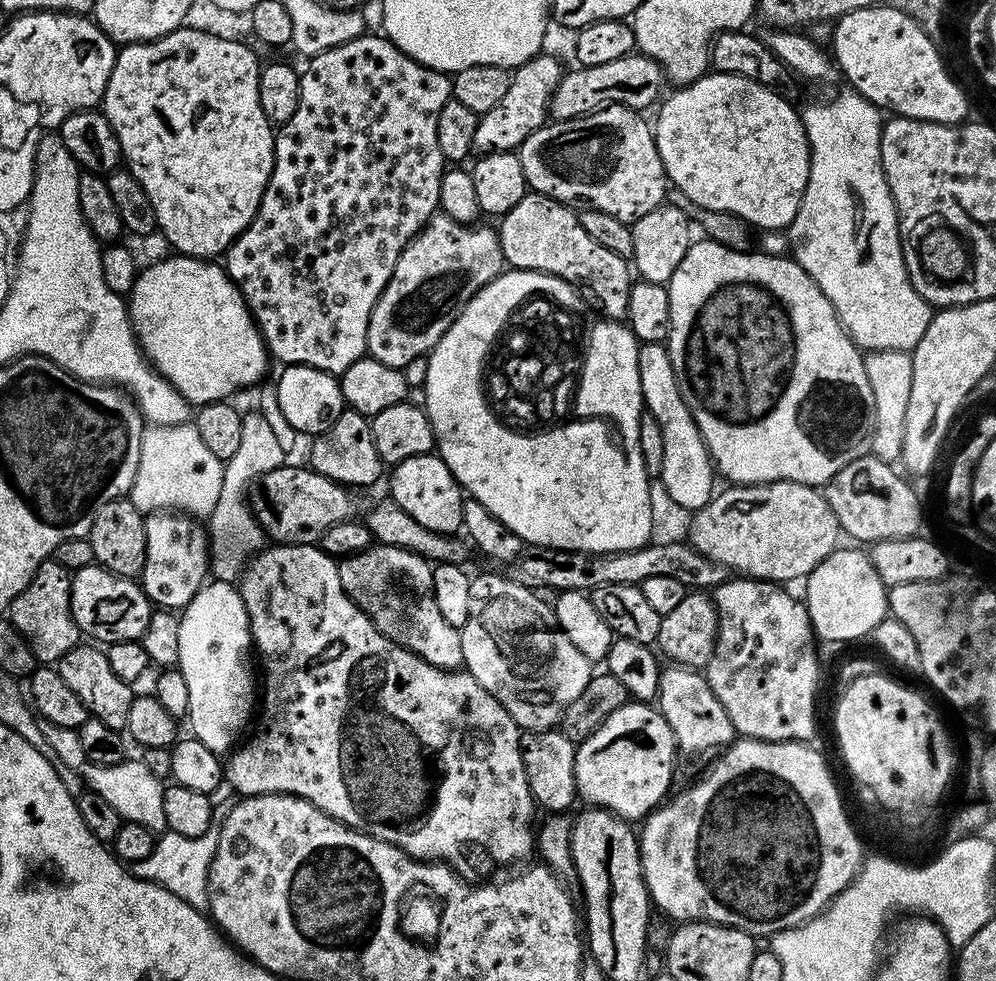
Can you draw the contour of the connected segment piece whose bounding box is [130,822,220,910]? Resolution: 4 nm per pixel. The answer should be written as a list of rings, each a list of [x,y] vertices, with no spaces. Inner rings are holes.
[[[212,823],[206,834],[198,834],[198,838],[185,838],[182,834],[165,831],[155,844],[149,857],[142,862],[131,865],[130,871],[136,877],[153,881],[155,884],[170,890],[174,898],[182,898],[190,906],[204,910],[208,907],[208,875],[214,854],[218,850],[220,824]]]

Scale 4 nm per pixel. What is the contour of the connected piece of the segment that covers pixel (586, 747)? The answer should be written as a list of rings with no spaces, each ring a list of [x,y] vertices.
[[[648,702],[623,704],[590,738],[576,745],[574,774],[579,799],[629,822],[643,821],[669,795],[672,763],[677,760],[676,739],[659,707]]]

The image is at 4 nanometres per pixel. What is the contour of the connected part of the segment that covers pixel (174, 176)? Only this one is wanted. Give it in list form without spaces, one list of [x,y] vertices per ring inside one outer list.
[[[181,26],[170,34],[160,36],[157,40],[148,40],[145,44],[123,45],[116,53],[114,70],[110,70],[110,82],[106,82],[102,111],[118,138],[120,155],[127,171],[132,172],[134,178],[138,178],[138,182],[142,182],[142,190],[146,190],[146,198],[150,198],[150,206],[154,206],[159,235],[164,235],[181,256],[197,256],[200,260],[212,260],[223,257],[228,247],[242,234],[242,230],[250,226],[254,214],[258,214],[262,194],[270,182],[270,174],[276,165],[274,162],[276,132],[266,114],[262,114],[262,102],[258,102],[258,78],[262,60],[259,60],[246,45],[239,44],[236,40],[227,40],[224,36],[215,36],[212,32],[188,27]]]

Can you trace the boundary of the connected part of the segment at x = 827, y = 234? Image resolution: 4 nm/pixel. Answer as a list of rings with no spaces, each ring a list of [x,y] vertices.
[[[855,90],[847,91],[840,92],[837,96],[828,96],[825,100],[816,100],[808,109],[803,109],[802,119],[804,121],[804,129],[806,130],[806,138],[812,148],[812,153],[810,154],[810,178],[806,182],[806,190],[802,194],[802,202],[798,206],[798,214],[794,217],[786,232],[789,242],[792,243],[790,256],[791,259],[798,262],[798,266],[802,266],[802,270],[806,270],[806,274],[810,274],[810,278],[814,278],[814,282],[822,290],[822,294],[826,294],[826,298],[834,306],[840,325],[844,327],[845,332],[855,342],[857,348],[873,352],[878,350],[898,350],[899,352],[911,353],[912,349],[918,346],[922,334],[926,334],[926,326],[930,326],[934,308],[933,305],[928,304],[921,298],[918,290],[914,290],[906,270],[906,262],[904,261],[902,246],[900,245],[900,227],[896,217],[894,198],[886,186],[886,178],[884,177],[882,162],[880,161],[880,129],[882,124],[879,119],[876,121],[878,109],[875,104],[871,104],[859,92]]]

